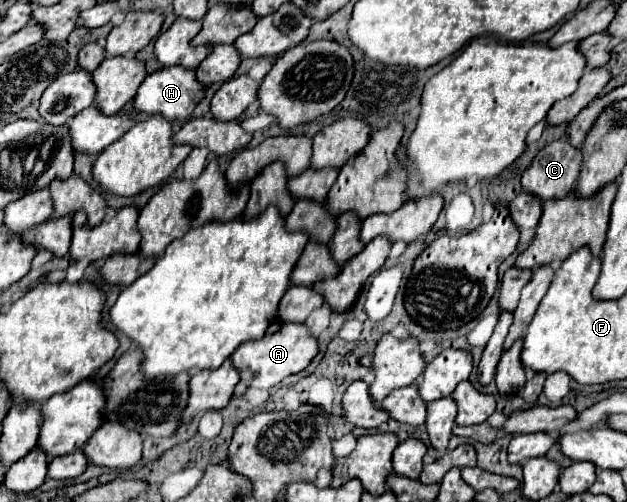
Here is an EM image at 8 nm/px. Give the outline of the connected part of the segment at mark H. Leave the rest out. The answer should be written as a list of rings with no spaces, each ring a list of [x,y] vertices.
[[[163,67],[145,77],[141,87],[137,89],[133,107],[139,113],[139,117],[159,113],[167,121],[187,121],[191,117],[193,109],[197,107],[197,103],[203,99],[203,95],[205,95],[205,87],[195,79],[195,71],[183,69],[183,67]]]

